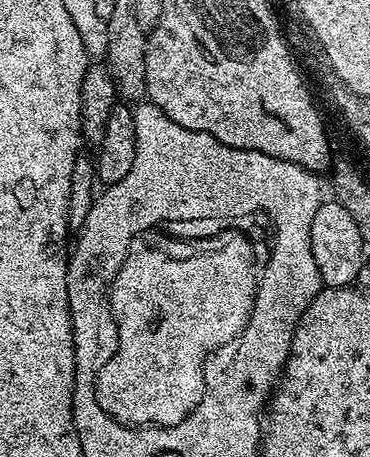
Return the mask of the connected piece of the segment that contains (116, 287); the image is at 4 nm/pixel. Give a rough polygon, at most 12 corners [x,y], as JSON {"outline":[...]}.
{"outline":[[145,231],[108,298],[116,353],[94,380],[128,427],[177,427],[204,365],[242,334],[258,283],[226,247],[182,271],[177,234]]}

